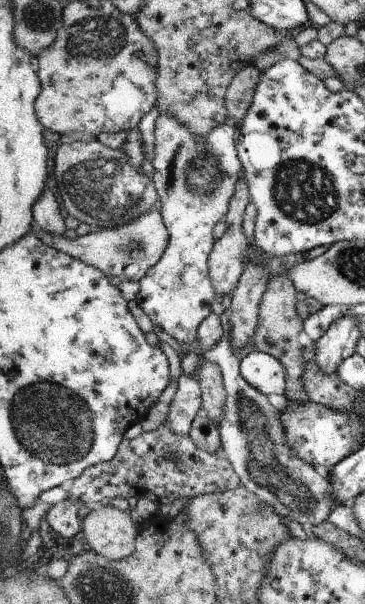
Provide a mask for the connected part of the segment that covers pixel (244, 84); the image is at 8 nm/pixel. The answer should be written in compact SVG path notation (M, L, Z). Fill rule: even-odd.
M254 66L243 67L231 81L226 93L226 107L235 126L239 128L252 105L254 92L262 77L262 71Z

